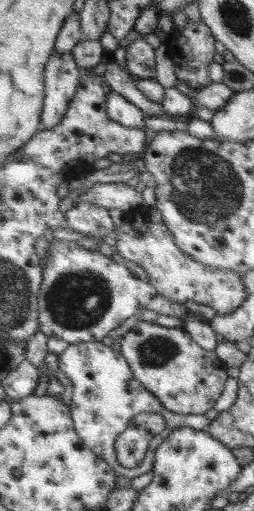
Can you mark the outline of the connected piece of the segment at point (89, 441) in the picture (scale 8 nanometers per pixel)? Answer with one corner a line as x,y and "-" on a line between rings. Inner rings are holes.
92,341
79,343
78,346
70,345
67,350
59,356
60,371
70,378
73,386
72,418
74,419
77,434
92,449
98,457
101,457
116,473
130,479
138,478
154,468
154,454
162,442
166,441
174,430
182,428
194,428
198,431
207,432
212,420
205,415
178,414
167,409
154,396
150,389
130,369
129,362
121,352
112,350
110,346
102,342
-
145,412
160,413
166,417
167,426
164,432
158,434
151,442
147,456
138,467
127,467
118,460
117,441
118,438
129,428
133,418

